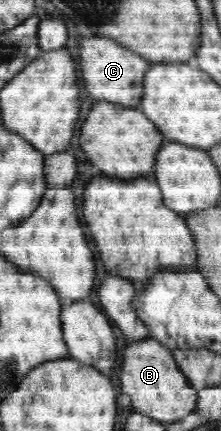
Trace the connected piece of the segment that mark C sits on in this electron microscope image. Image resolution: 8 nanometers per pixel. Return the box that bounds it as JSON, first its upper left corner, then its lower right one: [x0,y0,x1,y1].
[80,37,150,109]

